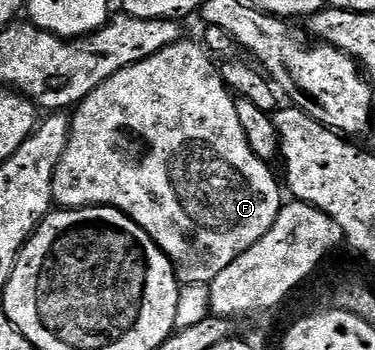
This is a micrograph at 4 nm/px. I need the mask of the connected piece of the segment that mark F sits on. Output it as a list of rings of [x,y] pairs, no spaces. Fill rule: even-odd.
[[[183,38],[178,43],[112,74],[112,78],[96,86],[96,90],[92,90],[92,94],[88,94],[88,98],[84,98],[81,104],[73,109],[70,137],[64,154],[58,160],[52,182],[54,204],[59,209],[97,208],[99,206],[115,208],[123,212],[128,219],[138,223],[157,242],[158,249],[172,262],[174,275],[183,285],[209,285],[210,281],[216,278],[216,274],[220,274],[220,270],[232,266],[237,256],[244,254],[244,250],[248,250],[257,240],[264,238],[264,234],[268,234],[272,222],[276,222],[278,212],[284,203],[279,177],[277,180],[270,173],[271,165],[260,159],[252,150],[252,146],[248,146],[244,126],[240,126],[240,118],[236,118],[235,97],[227,88],[226,83],[222,81],[219,65],[217,63],[214,65],[214,60],[215,57],[201,43],[193,44],[189,38]]]

